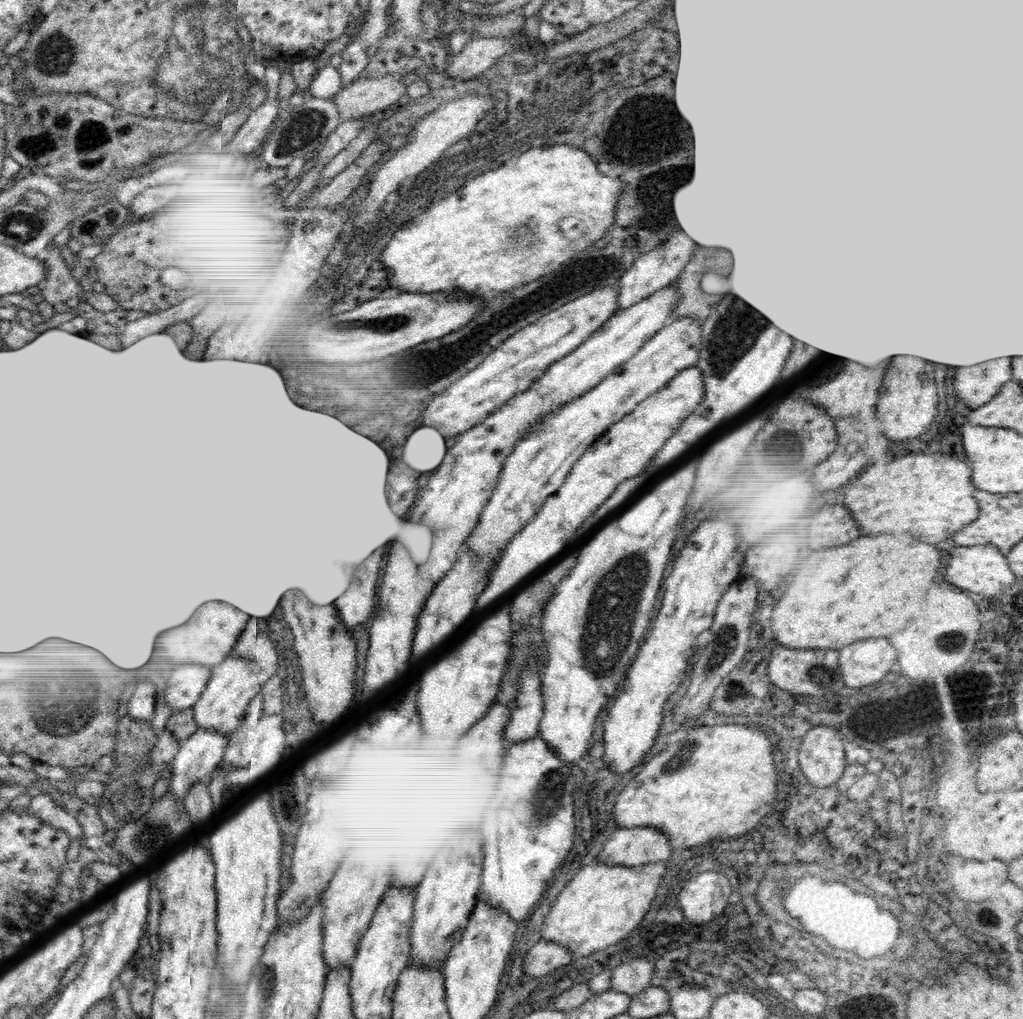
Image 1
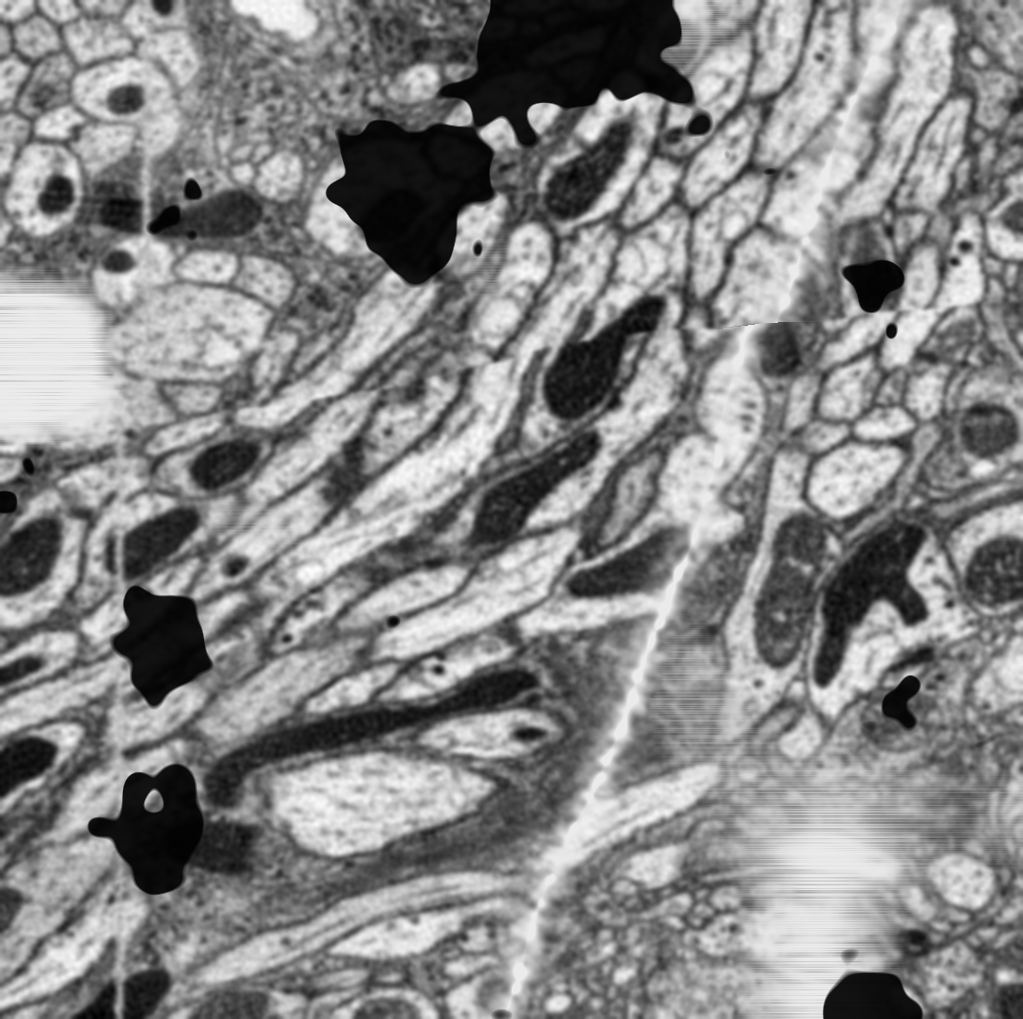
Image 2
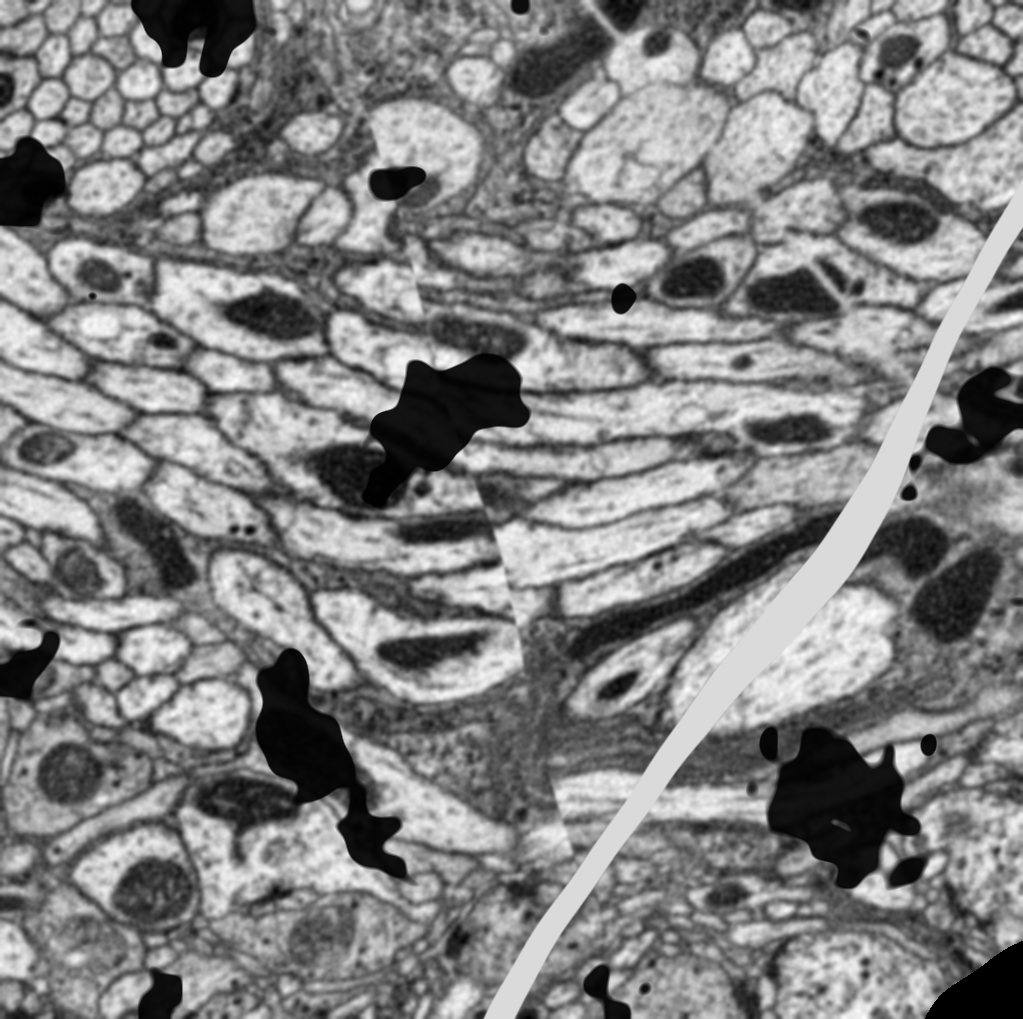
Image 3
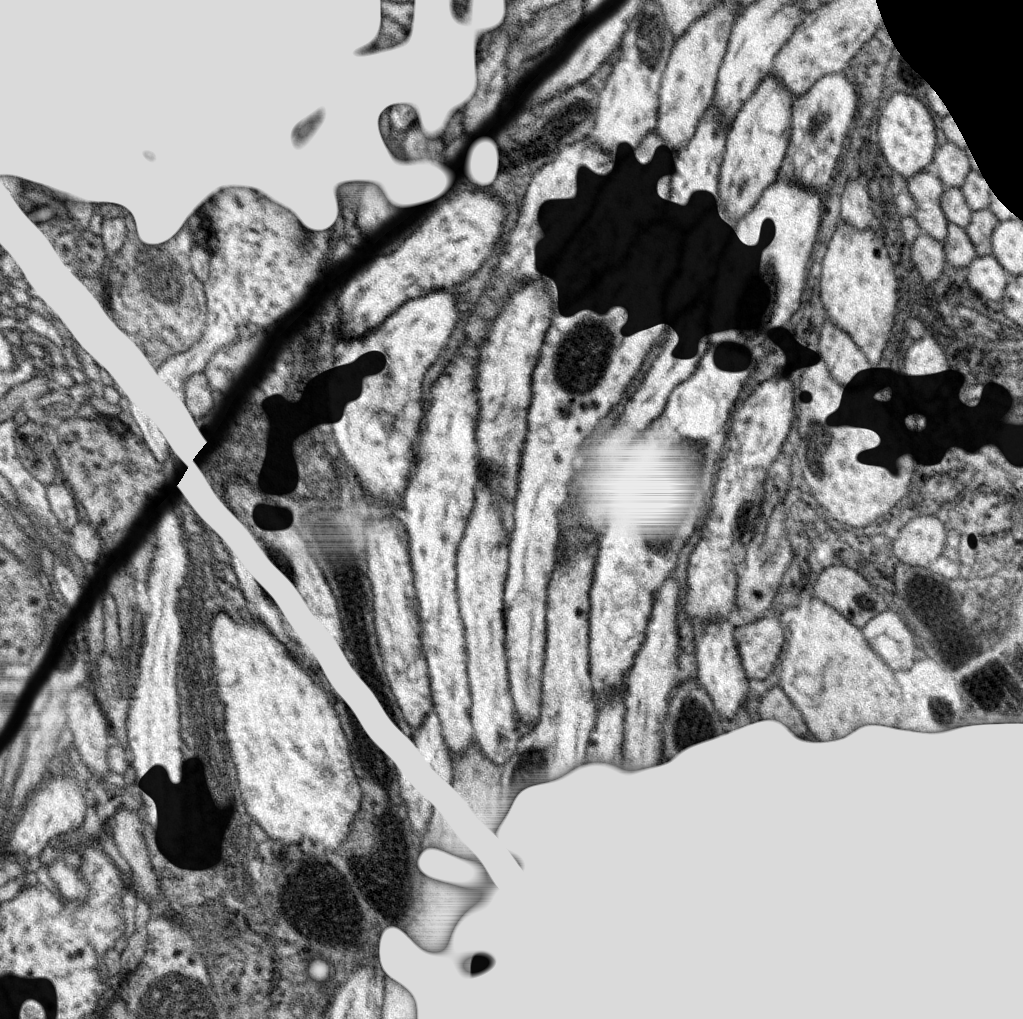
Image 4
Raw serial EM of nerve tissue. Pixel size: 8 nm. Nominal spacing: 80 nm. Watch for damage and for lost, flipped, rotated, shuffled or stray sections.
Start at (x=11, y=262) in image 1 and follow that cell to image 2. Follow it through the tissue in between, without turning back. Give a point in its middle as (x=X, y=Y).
(x=960, y=880)

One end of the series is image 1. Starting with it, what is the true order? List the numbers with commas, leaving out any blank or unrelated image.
1, 4, 3, 2

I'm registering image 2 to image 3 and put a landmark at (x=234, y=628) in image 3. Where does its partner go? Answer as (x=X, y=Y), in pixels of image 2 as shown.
(x=765, y=437)

